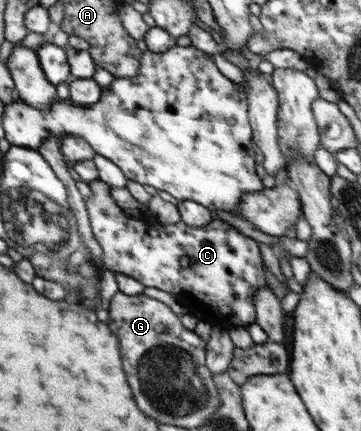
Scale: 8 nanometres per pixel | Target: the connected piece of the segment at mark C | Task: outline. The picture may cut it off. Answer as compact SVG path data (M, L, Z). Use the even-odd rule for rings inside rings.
M98 178L88 183L93 194L86 199L90 225L101 244L103 269L131 276L146 287L175 296L177 286L189 288L191 296L207 304L221 318L231 318L230 326L251 325L255 318L255 291L267 285L261 270L261 254L255 240L213 213L205 226L187 226L182 220L163 225L150 213L144 217L127 216L110 194L111 186ZM153 228L155 234L149 234Z

